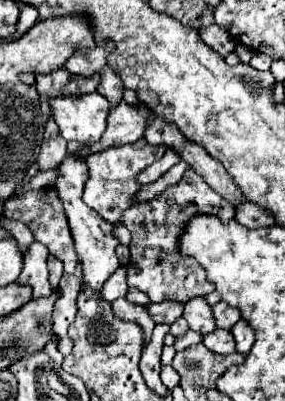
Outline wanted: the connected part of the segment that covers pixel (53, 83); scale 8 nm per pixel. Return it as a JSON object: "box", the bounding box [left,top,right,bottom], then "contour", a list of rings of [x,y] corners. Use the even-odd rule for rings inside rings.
{"box":[21,68,101,98],"contour":[[[59,68],[45,76],[23,74],[21,80],[35,86],[35,90],[45,98],[61,98],[61,96],[77,96],[77,94],[95,92],[101,82],[101,76],[95,74],[95,78],[79,78],[69,74],[65,68]]]}

